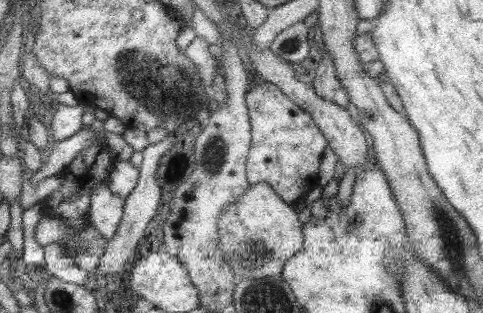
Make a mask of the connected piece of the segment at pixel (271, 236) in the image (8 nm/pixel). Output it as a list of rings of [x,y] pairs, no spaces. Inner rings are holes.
[[[266,182],[256,183],[219,215],[218,249],[236,280],[280,277],[285,263],[303,247],[296,213]]]

